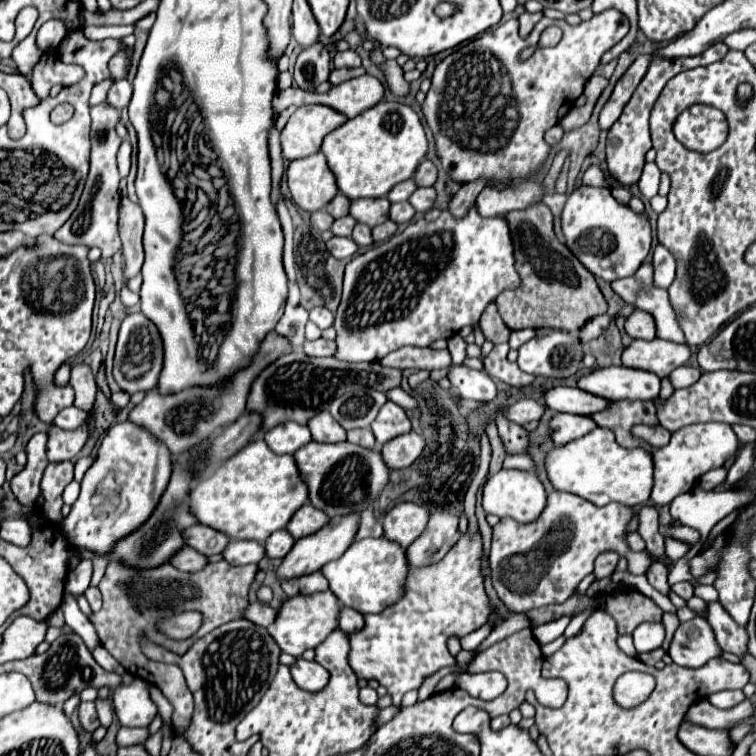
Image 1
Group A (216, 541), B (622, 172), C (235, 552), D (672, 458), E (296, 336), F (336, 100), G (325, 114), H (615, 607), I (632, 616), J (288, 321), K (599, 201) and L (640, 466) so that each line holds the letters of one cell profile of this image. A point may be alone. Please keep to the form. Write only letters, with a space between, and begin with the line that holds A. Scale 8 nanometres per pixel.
A
B
C
D
E J
F
G
H I
K
L

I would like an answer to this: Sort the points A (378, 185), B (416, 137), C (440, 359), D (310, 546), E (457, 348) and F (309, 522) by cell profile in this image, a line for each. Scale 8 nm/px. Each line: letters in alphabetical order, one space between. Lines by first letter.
A B
C
D
E
F

